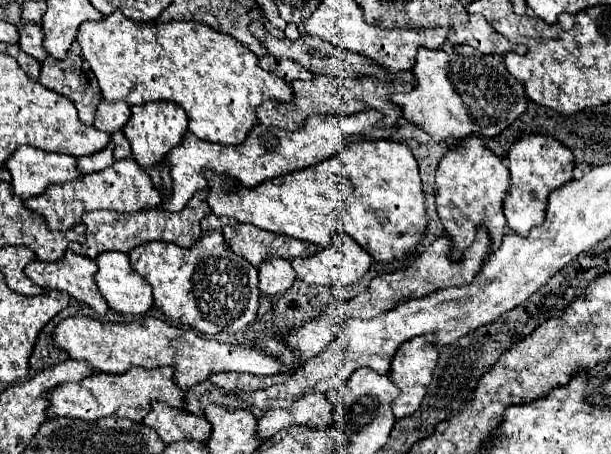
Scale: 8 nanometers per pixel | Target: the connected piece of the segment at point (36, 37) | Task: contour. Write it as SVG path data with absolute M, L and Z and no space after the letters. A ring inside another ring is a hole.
M26 21L26 23L22 23L22 25L18 27L18 33L20 33L18 45L20 45L20 49L22 49L24 53L32 55L32 57L38 59L38 61L44 61L44 59L48 57L48 53L44 51L44 45L42 45L42 41L44 41L44 31L42 31L42 27L40 27L38 23Z

